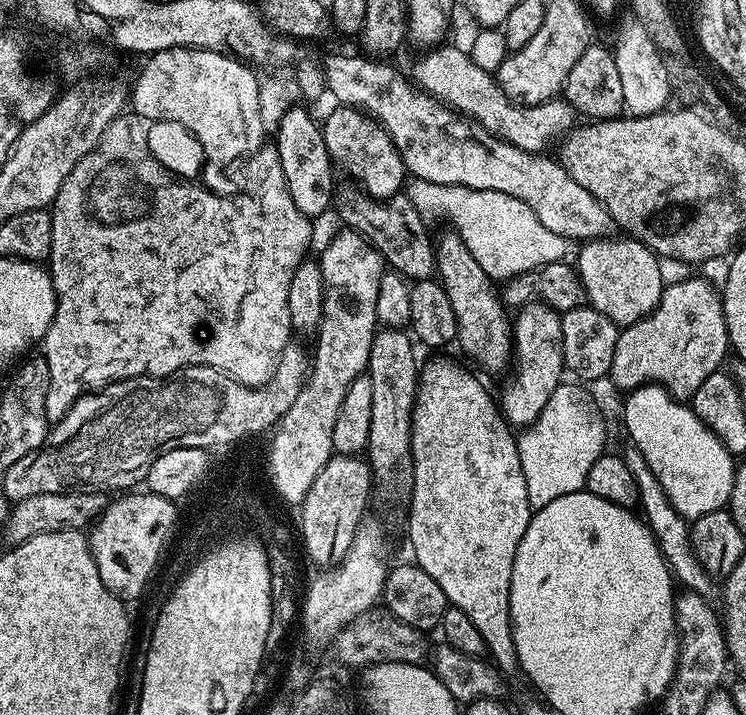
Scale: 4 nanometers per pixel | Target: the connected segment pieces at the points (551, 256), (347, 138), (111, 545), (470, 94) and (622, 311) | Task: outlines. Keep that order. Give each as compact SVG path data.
M413 179L407 185L406 195L412 199L425 221L449 220L452 223L449 225L459 234L462 242L466 242L470 254L474 254L478 266L482 266L493 281L507 282L544 264L558 264L565 259L564 237L554 234L554 230L546 230L546 226L538 222L538 214L534 214L526 202L510 198L510 194Z
M336 106L322 120L322 131L333 165L337 169L348 168L349 174L357 180L355 183L369 196L378 200L389 200L405 187L406 169L400 151L396 149L390 134L368 113L359 108Z
M136 490L116 499L120 498L105 507L99 520L91 525L87 538L94 566L98 566L98 578L102 578L106 590L125 602L131 602L143 594L148 579L153 579L161 563L160 551L176 524L177 505L147 490Z
M432 46L425 52L428 53L413 62L410 71L416 87L423 88L429 96L475 120L498 139L527 152L543 153L573 127L574 109L567 100L553 98L541 104L515 104L506 98L495 75L482 70L482 66L478 66L471 55L451 46Z
M601 238L599 240L585 240L579 245L580 253L574 259L574 267L580 273L580 281L584 287L587 303L594 310L606 314L618 326L627 326L646 318L658 306L666 287L664 272L660 269L661 257L651 252L645 244L631 238L616 240L617 238Z

